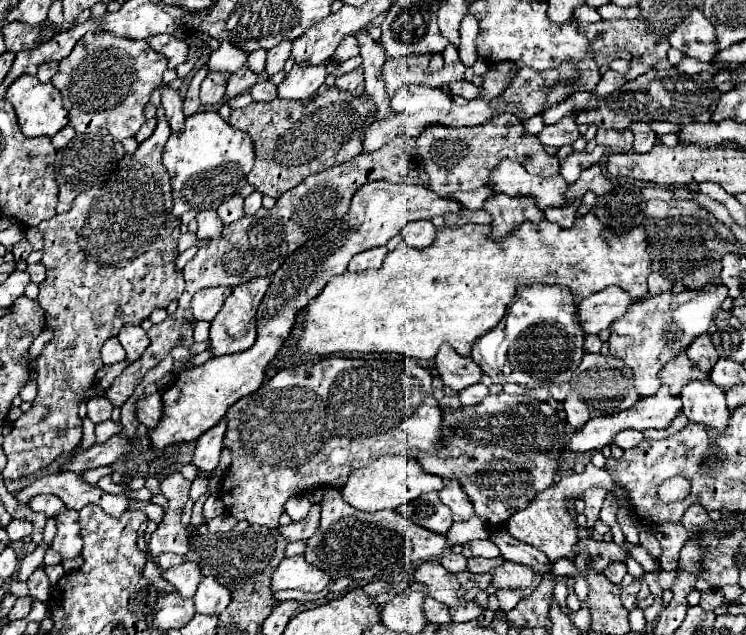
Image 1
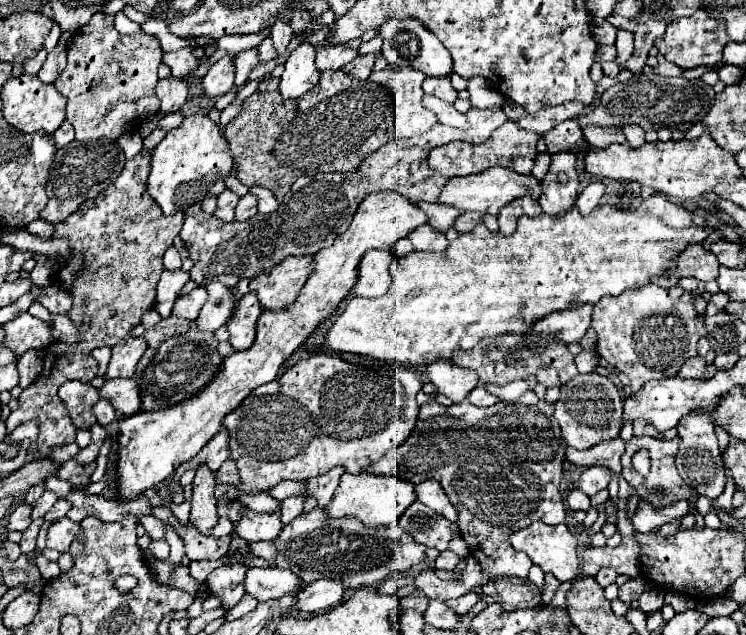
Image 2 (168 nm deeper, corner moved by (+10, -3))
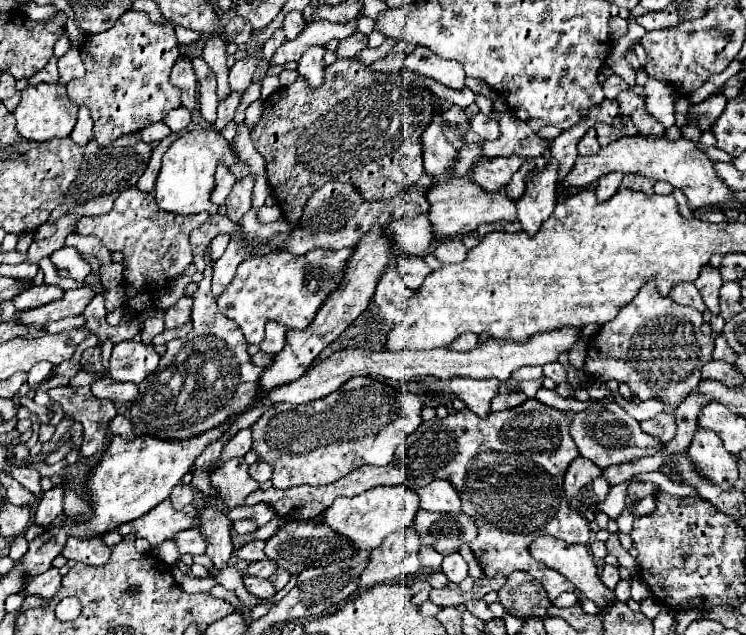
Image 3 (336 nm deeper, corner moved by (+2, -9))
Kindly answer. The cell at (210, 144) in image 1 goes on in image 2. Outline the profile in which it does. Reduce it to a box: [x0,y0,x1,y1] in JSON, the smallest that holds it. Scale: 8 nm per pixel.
[147,114,233,216]

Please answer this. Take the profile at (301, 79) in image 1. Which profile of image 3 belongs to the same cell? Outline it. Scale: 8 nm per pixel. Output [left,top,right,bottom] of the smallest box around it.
[297,46,325,88]

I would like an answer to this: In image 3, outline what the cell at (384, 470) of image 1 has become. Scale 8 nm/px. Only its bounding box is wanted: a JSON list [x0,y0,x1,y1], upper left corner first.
[323,486,419,550]

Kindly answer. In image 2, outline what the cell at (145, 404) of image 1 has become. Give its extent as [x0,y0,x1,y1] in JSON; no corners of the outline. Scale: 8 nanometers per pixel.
[99,378,141,416]

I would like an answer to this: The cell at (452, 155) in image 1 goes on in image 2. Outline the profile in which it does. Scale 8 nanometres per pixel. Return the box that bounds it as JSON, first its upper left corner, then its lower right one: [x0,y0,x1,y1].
[429,120,539,178]

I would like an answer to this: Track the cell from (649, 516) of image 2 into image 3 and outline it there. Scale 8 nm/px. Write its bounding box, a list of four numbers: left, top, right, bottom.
[633,496,657,516]

